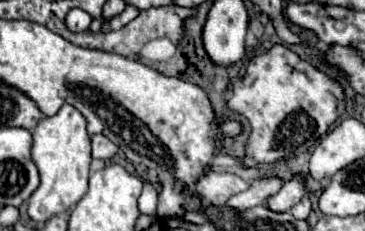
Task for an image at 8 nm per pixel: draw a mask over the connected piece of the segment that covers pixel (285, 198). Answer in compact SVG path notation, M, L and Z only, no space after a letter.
M296 176L292 178L290 182L286 182L286 186L282 186L280 192L272 194L266 198L264 206L272 212L288 212L294 204L300 202L300 198L306 194L306 188L304 188L304 178L302 176Z

